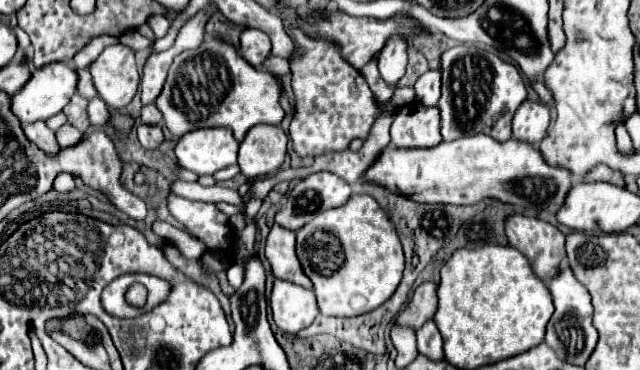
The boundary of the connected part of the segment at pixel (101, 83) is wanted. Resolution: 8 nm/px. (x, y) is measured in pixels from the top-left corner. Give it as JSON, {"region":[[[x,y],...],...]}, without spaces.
{"region":[[[107,46],[89,66],[89,70],[97,94],[107,102],[109,108],[125,108],[135,96],[139,86],[139,70],[135,64],[135,54],[129,46]]]}

